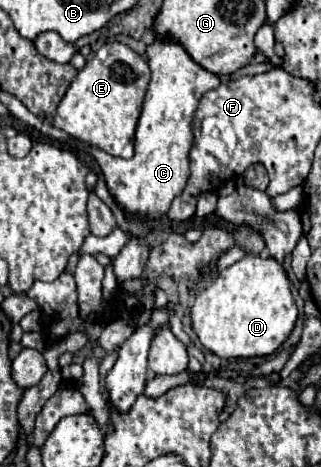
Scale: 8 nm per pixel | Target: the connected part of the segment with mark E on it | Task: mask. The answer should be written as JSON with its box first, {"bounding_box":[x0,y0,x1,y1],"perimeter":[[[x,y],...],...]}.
{"bounding_box":[44,41,150,159],"perimeter":[[[118,41],[106,43],[92,59],[86,61],[86,67],[78,71],[62,97],[54,119],[44,121],[86,145],[94,145],[110,155],[130,159],[134,155],[134,129],[140,117],[148,81],[150,67],[142,55]]]}

